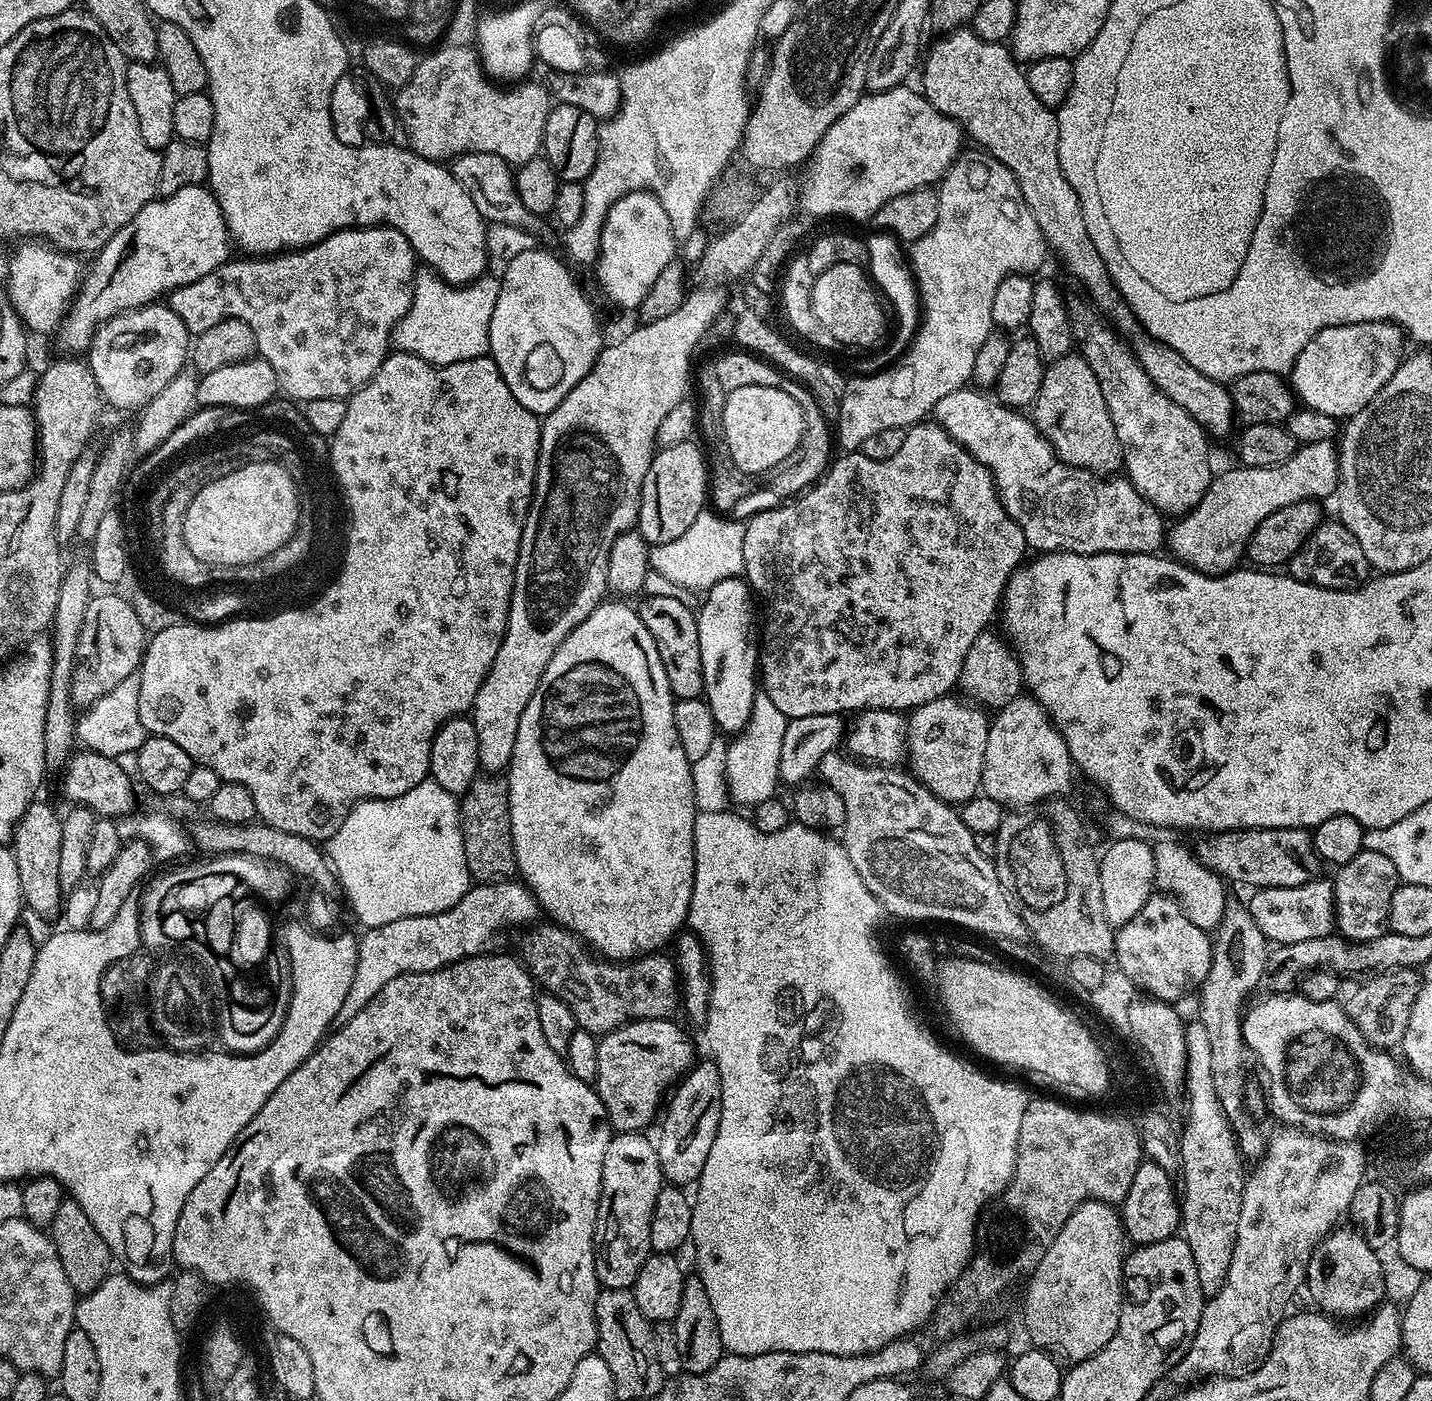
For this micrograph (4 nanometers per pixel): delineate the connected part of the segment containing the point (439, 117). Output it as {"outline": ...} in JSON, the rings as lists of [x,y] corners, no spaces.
{"outline":[[[448,44],[439,48],[417,59],[410,82],[394,96],[399,127],[408,135],[407,147],[437,162],[464,152],[493,152],[508,164],[519,166],[541,155],[550,107],[547,87],[529,82],[505,86],[485,72],[475,47]]]}

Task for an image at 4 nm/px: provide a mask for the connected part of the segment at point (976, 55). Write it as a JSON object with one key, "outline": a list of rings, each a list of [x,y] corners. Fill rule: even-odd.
{"outline":[[[965,26],[962,28],[955,28],[952,32],[946,32],[935,37],[936,41],[932,44],[932,49],[927,49],[926,55],[922,60],[922,68],[924,64],[924,85],[922,91],[928,101],[938,109],[942,114],[946,114],[950,118],[954,118],[964,129],[969,137],[972,136],[977,140],[979,147],[987,152],[989,156],[998,158],[1003,164],[1011,170],[1014,178],[1018,182],[1018,186],[1022,190],[1022,198],[1026,198],[1026,206],[1030,206],[1030,214],[1034,214],[1034,222],[1038,222],[1038,230],[1042,230],[1044,235],[1045,245],[1049,249],[1052,248],[1060,255],[1062,263],[1068,267],[1068,272],[1085,288],[1083,291],[1086,293],[1087,299],[1091,300],[1096,305],[1101,316],[1112,325],[1113,328],[1119,330],[1125,337],[1130,338],[1130,347],[1133,354],[1135,354],[1138,362],[1142,366],[1142,370],[1146,370],[1146,374],[1150,374],[1150,382],[1154,382],[1154,386],[1158,386],[1158,390],[1162,390],[1162,394],[1166,394],[1166,398],[1170,398],[1170,402],[1178,402],[1178,406],[1182,406],[1182,410],[1186,410],[1186,414],[1190,414],[1199,422],[1205,431],[1211,437],[1226,435],[1232,428],[1232,422],[1236,420],[1235,409],[1232,407],[1232,394],[1231,391],[1221,381],[1217,380],[1215,376],[1207,376],[1202,374],[1202,370],[1194,370],[1194,366],[1190,366],[1190,362],[1186,362],[1186,358],[1182,358],[1182,354],[1178,354],[1176,350],[1170,346],[1160,343],[1153,336],[1149,336],[1147,332],[1143,331],[1137,321],[1136,315],[1132,313],[1130,305],[1124,301],[1122,294],[1116,288],[1116,283],[1112,280],[1112,276],[1106,270],[1106,264],[1102,262],[1102,256],[1098,254],[1098,246],[1094,246],[1094,242],[1090,239],[1090,234],[1086,230],[1086,218],[1082,218],[1082,206],[1078,202],[1078,194],[1074,194],[1074,186],[1070,186],[1070,182],[1066,182],[1066,174],[1062,174],[1062,166],[1058,162],[1058,122],[1056,121],[1056,112],[1046,105],[1038,98],[1038,94],[1034,94],[1034,90],[1030,90],[1030,82],[1026,75],[1025,69],[1021,67],[1015,56],[1004,44],[995,44],[994,42],[986,42],[978,33],[973,32],[971,27]]]}

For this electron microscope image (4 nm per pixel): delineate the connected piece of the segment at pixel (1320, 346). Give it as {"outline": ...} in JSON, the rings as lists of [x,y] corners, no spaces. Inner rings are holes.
{"outline":[[[1386,320],[1374,322],[1358,322],[1357,324],[1343,324],[1342,326],[1330,326],[1323,328],[1298,354],[1296,365],[1290,369],[1290,384],[1298,397],[1299,403],[1306,408],[1322,410],[1322,414],[1330,414],[1337,418],[1349,418],[1358,414],[1367,406],[1382,386],[1390,382],[1394,370],[1400,364],[1406,336],[1397,325],[1390,324]]]}

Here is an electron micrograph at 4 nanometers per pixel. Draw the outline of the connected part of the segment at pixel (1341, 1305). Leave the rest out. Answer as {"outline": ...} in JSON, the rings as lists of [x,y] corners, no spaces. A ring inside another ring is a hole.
{"outline":[[[1337,1226],[1333,1228],[1332,1231],[1329,1232],[1328,1235],[1325,1236],[1315,1248],[1313,1248],[1312,1256],[1306,1265],[1306,1292],[1309,1292],[1309,1294],[1312,1295],[1312,1300],[1314,1303],[1316,1303],[1313,1305],[1315,1305],[1319,1311],[1327,1314],[1329,1317],[1341,1318],[1340,1316],[1356,1316],[1352,1318],[1364,1318],[1367,1317],[1373,1310],[1379,1308],[1381,1304],[1385,1303],[1386,1296],[1384,1296],[1384,1291],[1387,1290],[1388,1284],[1386,1281],[1384,1281],[1384,1264],[1382,1261],[1380,1261],[1380,1259],[1382,1259],[1381,1253],[1375,1252],[1372,1249],[1360,1231],[1352,1226],[1347,1226],[1348,1228],[1344,1227],[1345,1226]]]}

